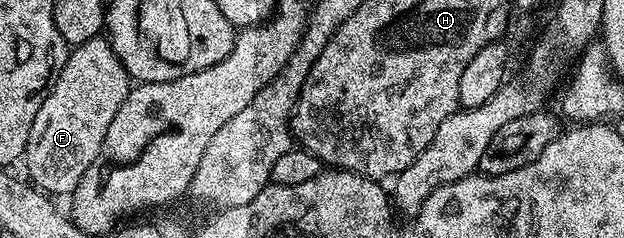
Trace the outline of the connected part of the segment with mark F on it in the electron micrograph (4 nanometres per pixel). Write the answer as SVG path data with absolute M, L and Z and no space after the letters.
M95 38L77 44L68 53L68 60L62 66L50 94L42 102L38 114L34 118L34 126L30 126L30 138L22 157L22 164L28 167L27 179L36 188L53 197L71 194L78 186L82 174L98 158L98 150L102 150L102 142L106 138L106 130L110 122L114 122L114 114L118 114L118 106L128 96L130 77L122 62L114 54L107 39Z

